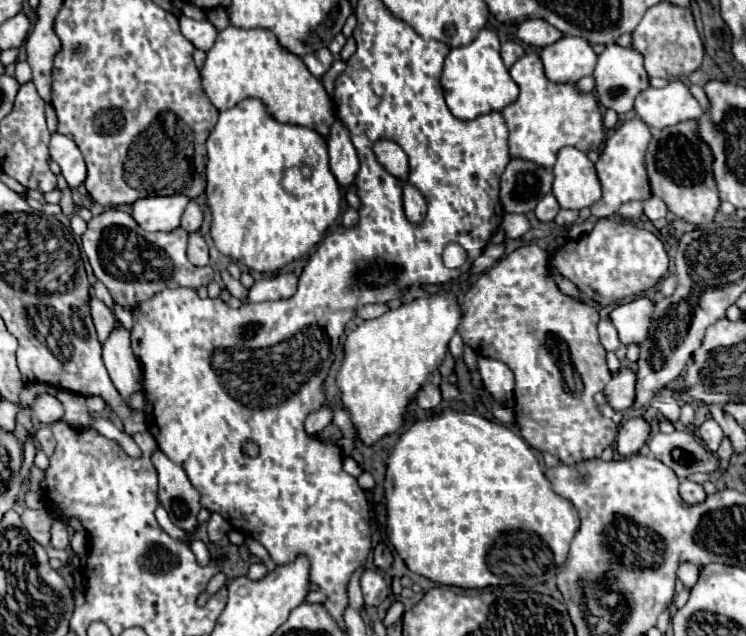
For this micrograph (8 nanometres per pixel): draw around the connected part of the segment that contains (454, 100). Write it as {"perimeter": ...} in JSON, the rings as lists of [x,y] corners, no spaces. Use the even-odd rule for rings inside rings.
{"perimeter":[[[483,29],[477,35],[477,39],[471,41],[469,45],[451,49],[451,53],[445,59],[441,85],[445,91],[445,101],[449,111],[465,121],[491,111],[501,111],[503,107],[511,105],[519,95],[517,83],[511,79],[509,69],[503,65],[499,53],[499,37],[491,29]]]}

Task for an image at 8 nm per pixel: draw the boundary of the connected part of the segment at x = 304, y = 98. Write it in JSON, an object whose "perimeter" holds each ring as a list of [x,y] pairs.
{"perimeter":[[[229,25],[219,31],[213,49],[207,51],[201,77],[207,97],[219,111],[231,109],[247,97],[257,97],[277,121],[315,129],[323,137],[329,135],[335,117],[323,83],[313,77],[303,59],[289,53],[269,29],[239,29]]]}

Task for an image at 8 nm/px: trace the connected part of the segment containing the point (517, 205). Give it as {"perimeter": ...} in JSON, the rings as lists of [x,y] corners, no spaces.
{"perimeter":[[[511,159],[505,173],[501,175],[501,193],[499,193],[501,205],[505,213],[529,213],[535,209],[539,201],[539,187],[541,187],[541,197],[545,197],[545,193],[551,191],[551,185],[553,185],[551,169],[545,169],[527,159]]]}

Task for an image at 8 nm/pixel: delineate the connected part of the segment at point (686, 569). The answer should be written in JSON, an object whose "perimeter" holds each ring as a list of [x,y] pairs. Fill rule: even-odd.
{"perimeter":[[[681,563],[677,569],[677,577],[687,589],[691,589],[697,583],[697,575],[699,575],[699,567],[693,563]]]}

